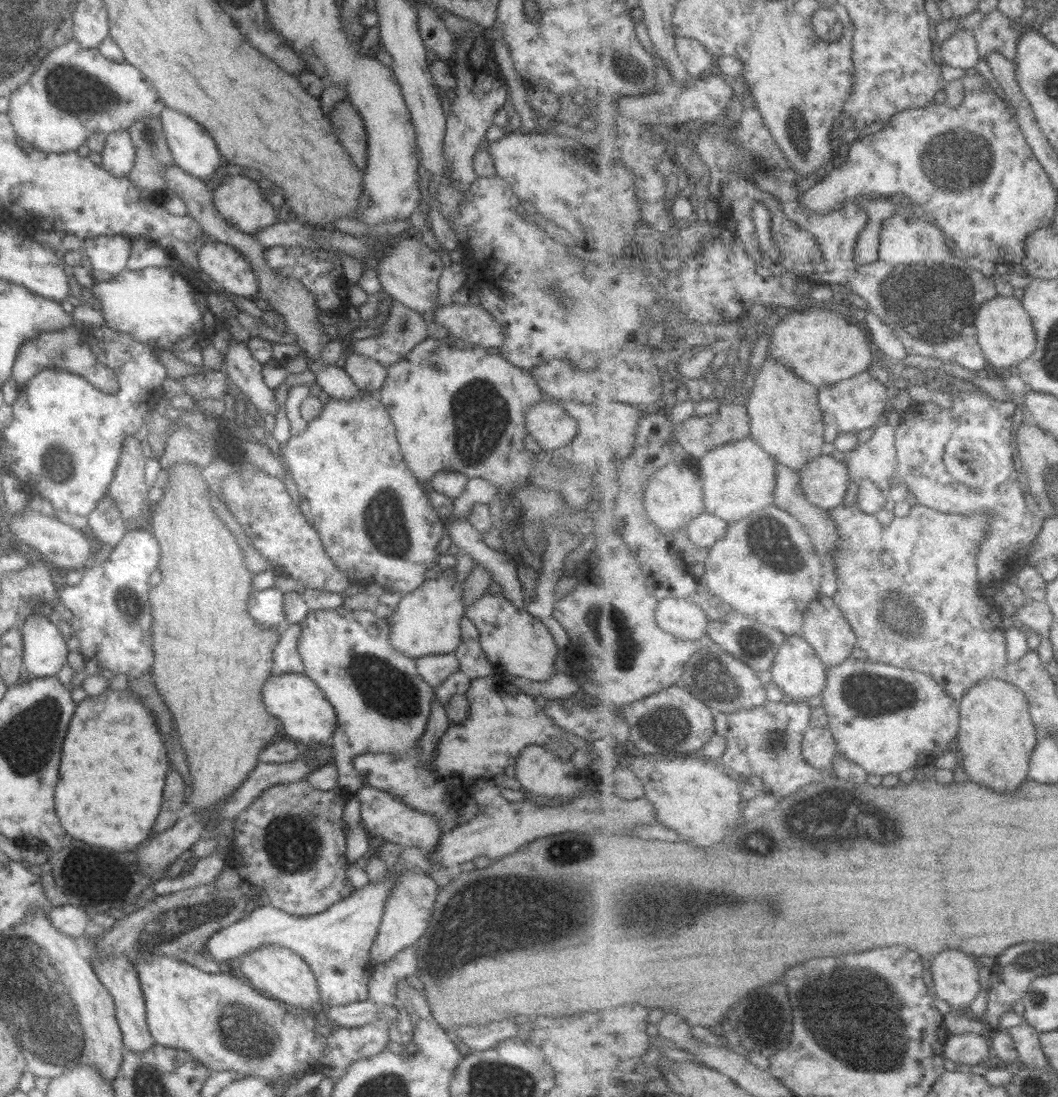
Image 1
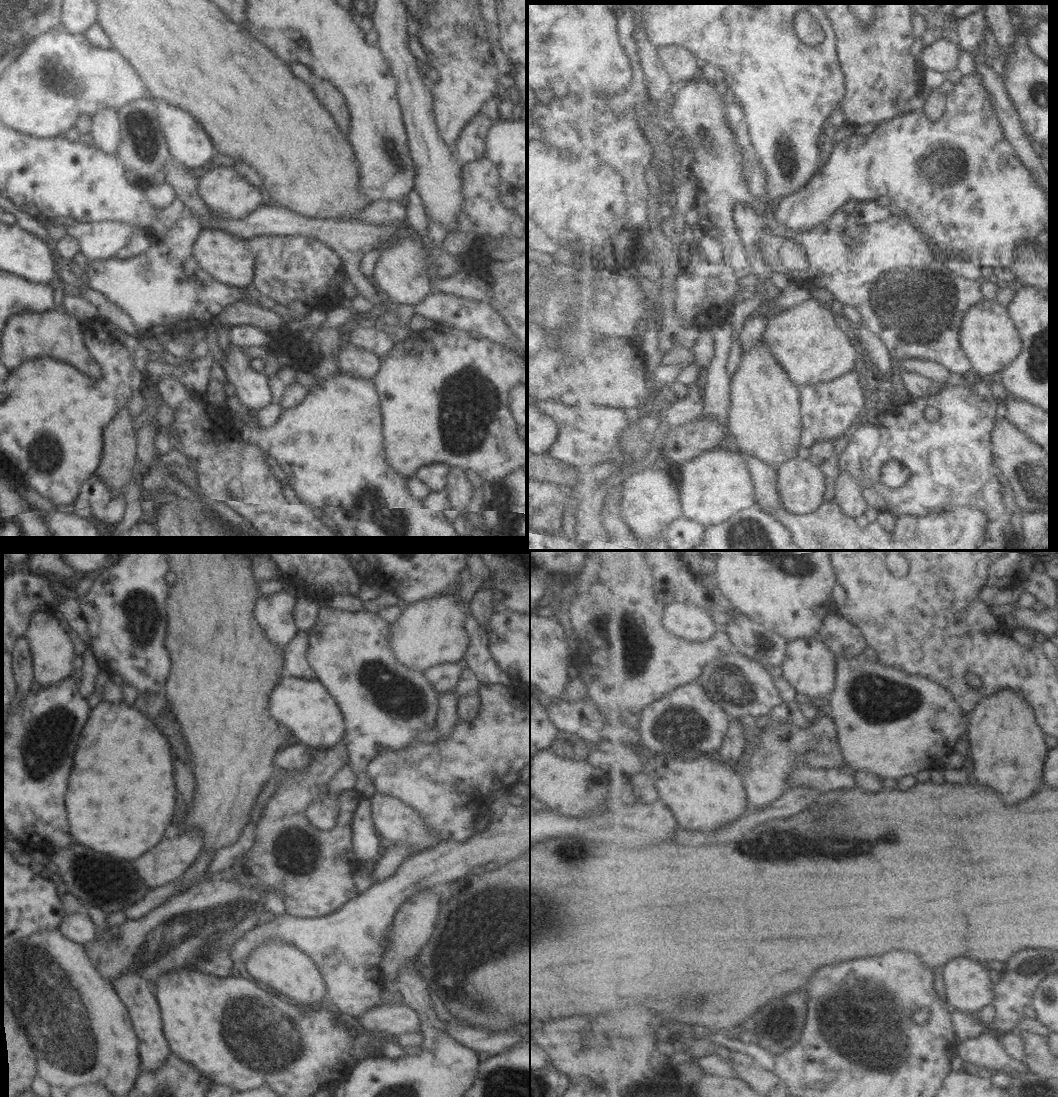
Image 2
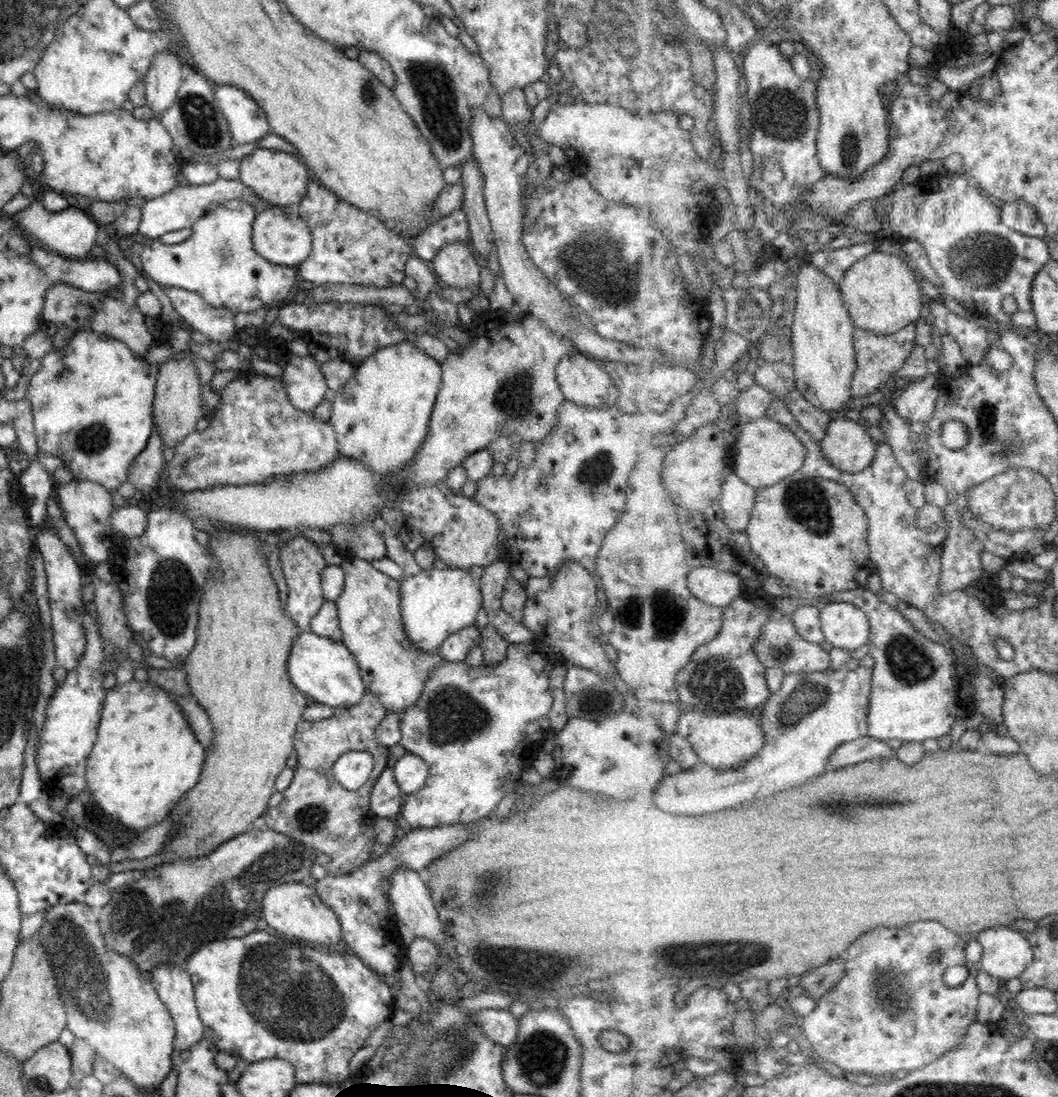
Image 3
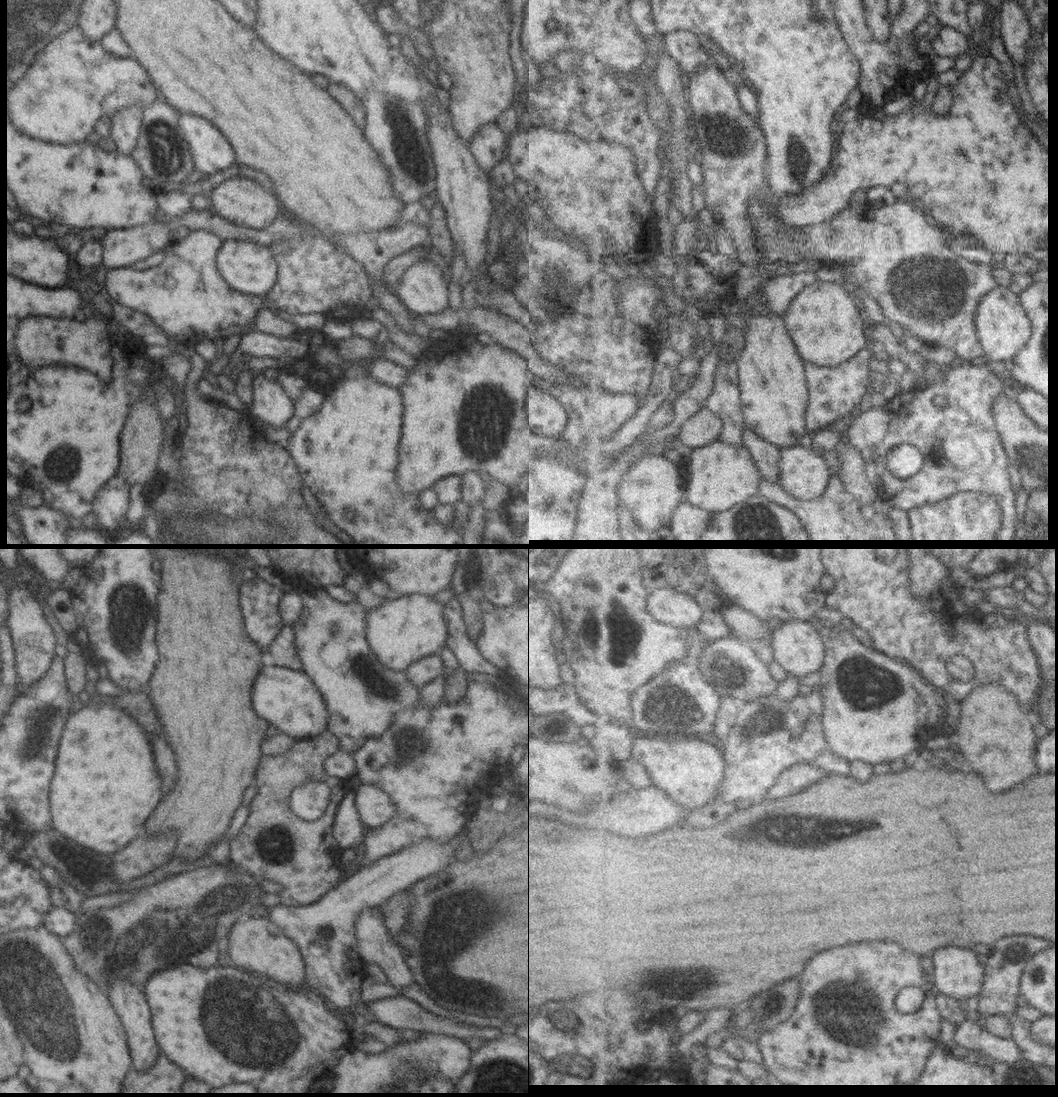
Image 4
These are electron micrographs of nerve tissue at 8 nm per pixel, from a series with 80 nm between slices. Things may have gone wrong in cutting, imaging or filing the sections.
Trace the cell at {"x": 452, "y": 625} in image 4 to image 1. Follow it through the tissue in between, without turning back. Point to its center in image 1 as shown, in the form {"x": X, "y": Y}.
{"x": 472, "y": 663}

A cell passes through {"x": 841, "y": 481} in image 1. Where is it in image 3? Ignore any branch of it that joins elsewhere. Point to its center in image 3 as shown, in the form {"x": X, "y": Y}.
{"x": 847, "y": 444}

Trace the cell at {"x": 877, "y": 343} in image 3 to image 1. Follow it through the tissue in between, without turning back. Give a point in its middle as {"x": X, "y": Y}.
{"x": 850, "y": 406}

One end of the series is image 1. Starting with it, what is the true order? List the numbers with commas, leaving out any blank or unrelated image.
1, 2, 4, 3

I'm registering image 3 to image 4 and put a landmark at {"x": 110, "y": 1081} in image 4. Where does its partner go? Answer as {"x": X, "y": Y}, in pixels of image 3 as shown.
{"x": 152, "y": 1052}

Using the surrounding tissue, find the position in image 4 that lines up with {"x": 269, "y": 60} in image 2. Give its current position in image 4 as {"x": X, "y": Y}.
{"x": 287, "y": 68}

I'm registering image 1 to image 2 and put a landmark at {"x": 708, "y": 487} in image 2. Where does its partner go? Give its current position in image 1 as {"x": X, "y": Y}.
{"x": 727, "y": 483}

